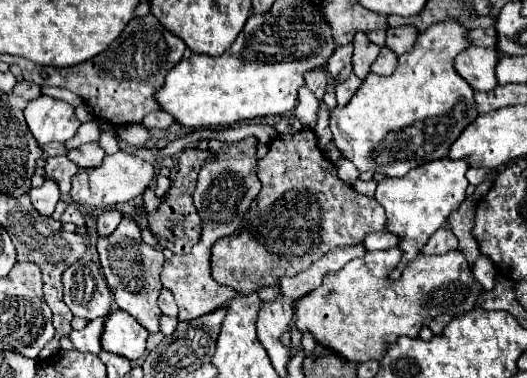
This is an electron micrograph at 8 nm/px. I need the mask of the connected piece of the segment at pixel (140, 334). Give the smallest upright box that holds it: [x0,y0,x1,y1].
[102,309,148,361]

